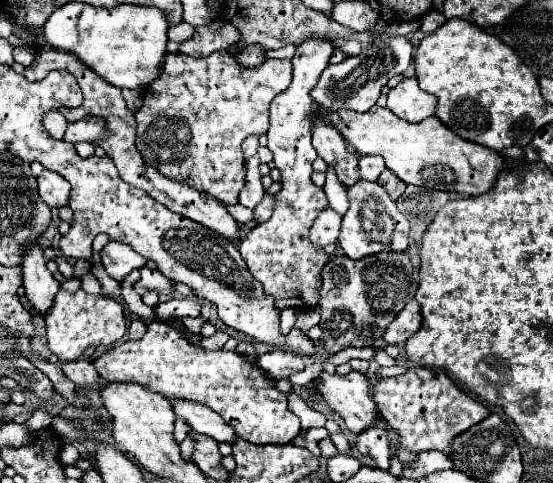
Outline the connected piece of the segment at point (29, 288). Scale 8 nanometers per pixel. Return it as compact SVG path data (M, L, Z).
M34 245L34 249L26 253L26 261L22 261L22 267L26 297L30 299L34 309L44 315L50 309L56 293L60 291L60 283L52 277L50 269L46 267L42 245Z

